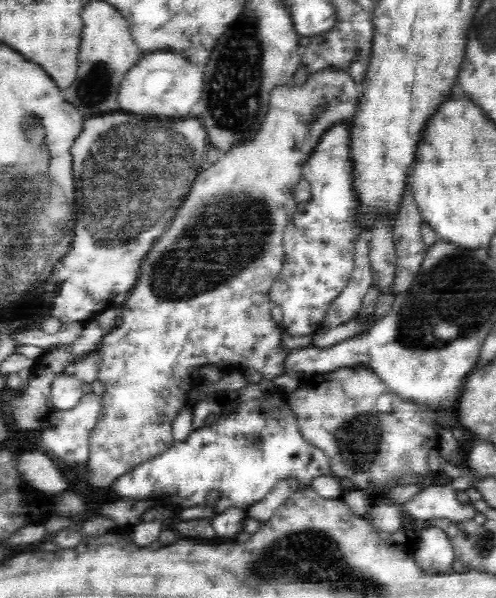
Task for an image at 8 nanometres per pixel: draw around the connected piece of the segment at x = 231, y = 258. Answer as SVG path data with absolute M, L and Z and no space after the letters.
M330 68L323 69L320 72L312 72L312 76L308 78L308 82L304 84L304 86L296 86L296 88L292 88L292 86L283 86L276 87L270 95L270 110L268 110L268 116L266 116L266 120L263 120L261 127L258 128L258 132L254 132L255 135L251 137L249 141L242 141L242 143L236 143L229 151L226 151L225 154L222 154L222 160L220 162L216 162L216 164L212 164L208 170L204 170L204 172L200 172L195 176L192 188L190 192L187 192L186 200L184 200L184 204L182 204L182 208L178 208L178 212L176 212L176 216L174 216L174 220L170 222L170 226L168 226L168 230L156 240L156 244L152 246L150 249L150 254L146 256L146 260L142 261L142 270L139 270L138 280L135 282L134 288L130 290L127 296L127 299L122 304L121 308L121 317L122 323L112 329L109 333L106 333L101 340L101 350L103 351L102 362L100 363L98 374L97 374L97 384L99 386L100 397L101 397L101 409L99 412L98 419L94 428L92 428L92 432L90 432L90 436L88 438L89 444L89 452L88 452L88 460L86 460L86 468L88 468L87 478L88 484L96 487L98 489L112 489L114 486L114 482L119 476L125 475L133 468L136 468L139 464L145 463L146 461L152 460L154 457L160 456L163 452L166 452L175 442L175 438L173 437L173 422L174 419L179 415L179 412L186 406L186 404L191 402L190 395L193 395L194 391L190 392L188 396L178 398L178 380L182 380L182 382L186 382L186 384L190 384L190 386L194 386L194 380L192 378L196 375L196 368L198 370L203 366L208 366L209 364L214 364L214 366L218 366L220 370L236 370L236 372L244 373L246 368L252 368L252 370L256 370L256 372L260 372L263 378L272 379L275 376L280 376L284 374L284 358L286 358L286 350L284 348L280 348L280 330L278 330L278 326L276 326L276 322L272 320L272 316L270 316L270 310L273 308L273 302L270 300L270 289L272 288L274 281L280 275L282 270L282 258L284 257L284 247L283 247L283 234L286 230L286 227L291 223L291 220L294 218L296 209L296 201L294 201L293 189L299 184L299 181L303 179L302 176L302 166L306 164L306 160L310 158L310 154L313 152L313 148L316 147L318 141L321 140L322 132L326 131L326 128L332 126L332 124L337 124L338 122L342 122L342 120L347 121L351 116L354 116L354 113L357 111L357 104L359 100L359 96L361 96L360 88L356 88L356 84L354 84L354 80L350 78L350 74L344 74L344 72L332 72Z

